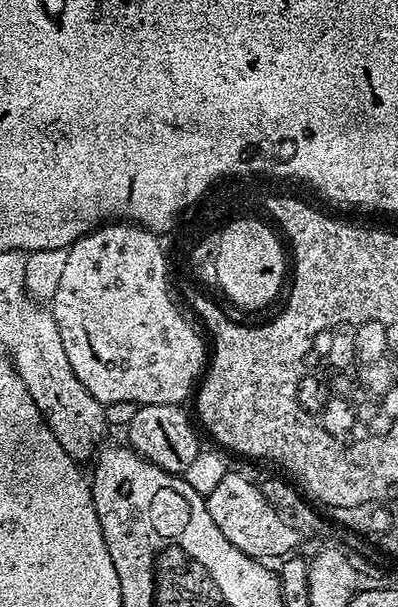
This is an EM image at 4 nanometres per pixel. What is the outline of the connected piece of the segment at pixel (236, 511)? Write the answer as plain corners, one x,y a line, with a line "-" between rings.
234,469
227,470
220,485
216,485
216,489
212,489
212,493
205,497
206,508
216,529
220,529
220,533
224,533
224,537
228,537
236,549
256,560
281,560
289,556
293,552
290,550
300,542
298,531
292,529
292,525
288,525
288,521
284,521
284,517
280,517
280,513
268,503
261,486

